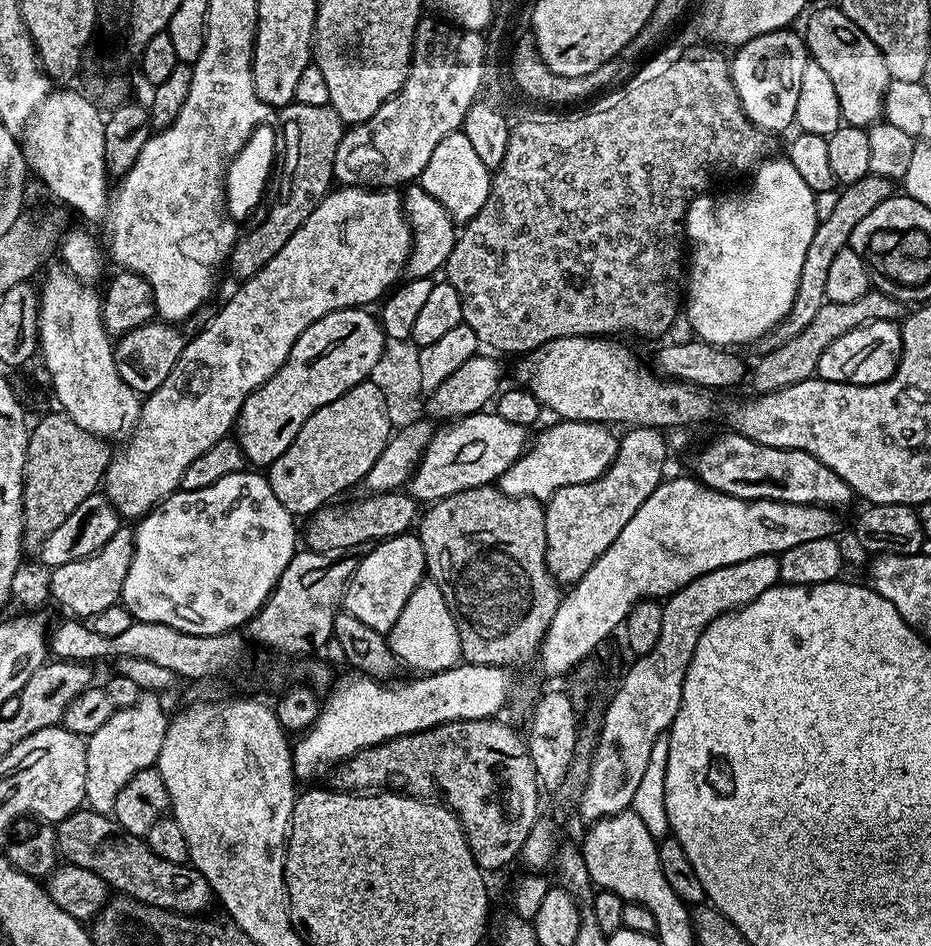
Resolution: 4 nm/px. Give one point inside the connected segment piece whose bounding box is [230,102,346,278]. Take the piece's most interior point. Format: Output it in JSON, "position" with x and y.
{"position":[311,134]}

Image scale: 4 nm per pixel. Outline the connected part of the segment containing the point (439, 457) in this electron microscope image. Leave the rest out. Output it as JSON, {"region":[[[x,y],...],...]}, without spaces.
{"region":[[[494,410],[475,412],[435,429],[422,458],[406,485],[409,496],[417,502],[435,502],[450,498],[462,490],[481,488],[484,484],[499,481],[500,476],[523,454],[530,443],[529,429],[506,422]]]}

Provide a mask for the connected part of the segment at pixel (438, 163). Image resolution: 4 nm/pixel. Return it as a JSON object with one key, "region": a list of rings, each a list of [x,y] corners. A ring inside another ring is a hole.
{"region":[[[461,130],[452,132],[446,138],[442,138],[442,142],[438,142],[430,162],[426,162],[426,170],[422,170],[418,177],[418,182],[422,190],[426,190],[426,194],[431,194],[438,198],[438,202],[442,202],[442,206],[452,215],[457,225],[463,226],[486,204],[492,176],[490,169],[478,159],[470,138],[466,138],[466,134]]]}

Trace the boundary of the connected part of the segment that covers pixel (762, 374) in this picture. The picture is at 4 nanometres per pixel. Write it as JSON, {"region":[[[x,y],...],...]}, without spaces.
{"region":[[[870,290],[854,302],[824,304],[822,310],[818,310],[816,317],[810,321],[810,326],[802,330],[802,334],[796,334],[794,338],[790,338],[790,342],[782,342],[782,346],[765,352],[759,357],[760,361],[757,362],[756,369],[753,372],[751,369],[750,372],[750,384],[752,380],[753,388],[751,391],[756,394],[777,392],[786,386],[794,386],[798,382],[813,379],[816,376],[818,358],[822,358],[826,346],[830,346],[834,338],[842,338],[842,334],[850,334],[850,330],[870,322],[899,321],[905,312],[905,305],[879,290]]]}

